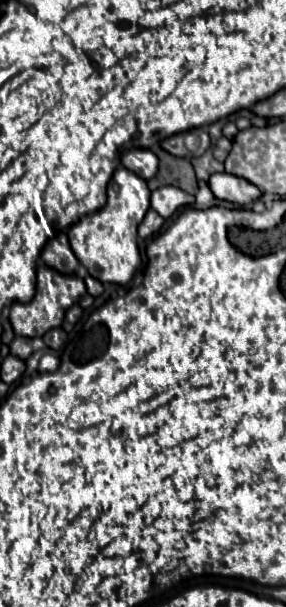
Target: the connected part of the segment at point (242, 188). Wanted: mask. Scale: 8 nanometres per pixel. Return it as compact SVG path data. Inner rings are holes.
M213 173L209 177L209 187L217 199L237 205L249 205L261 195L261 191L253 183L229 173Z

